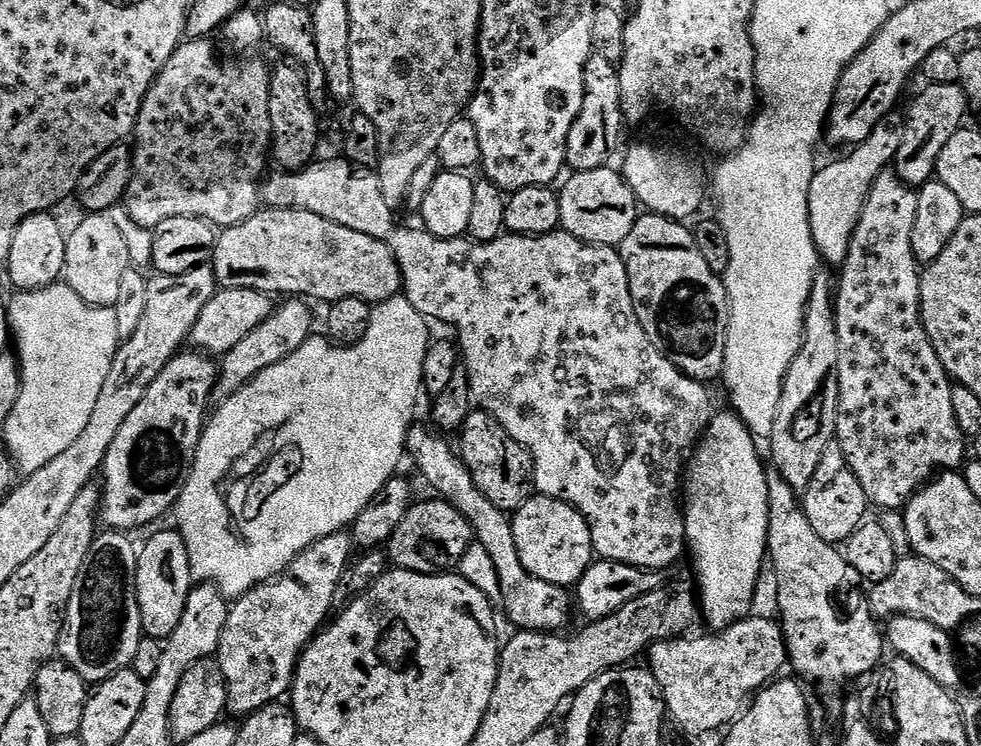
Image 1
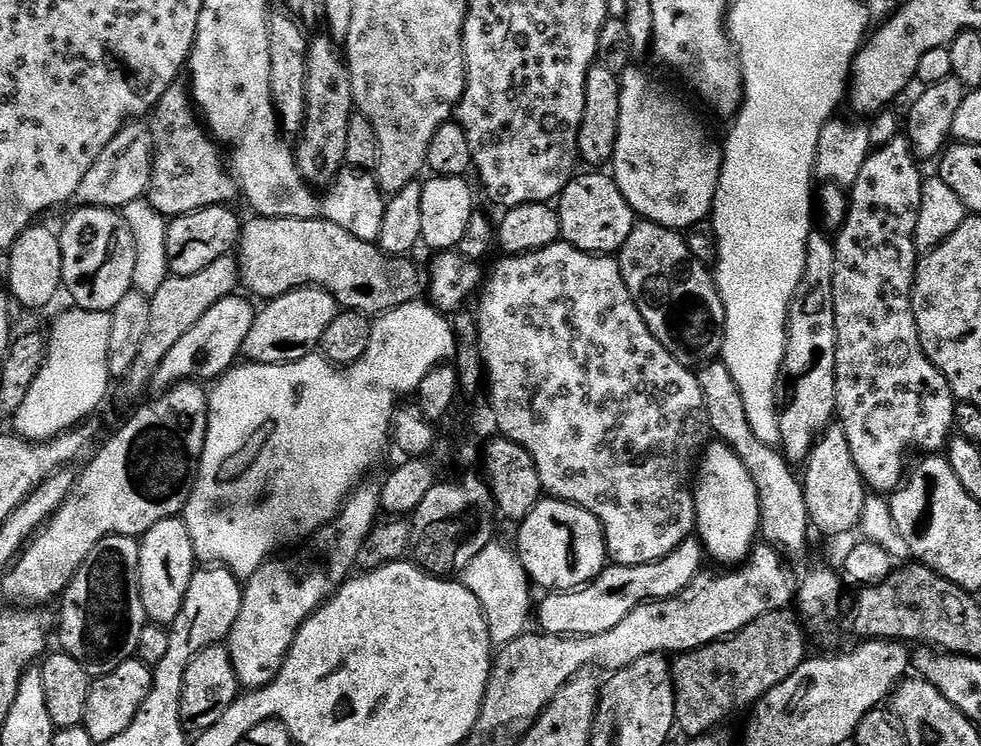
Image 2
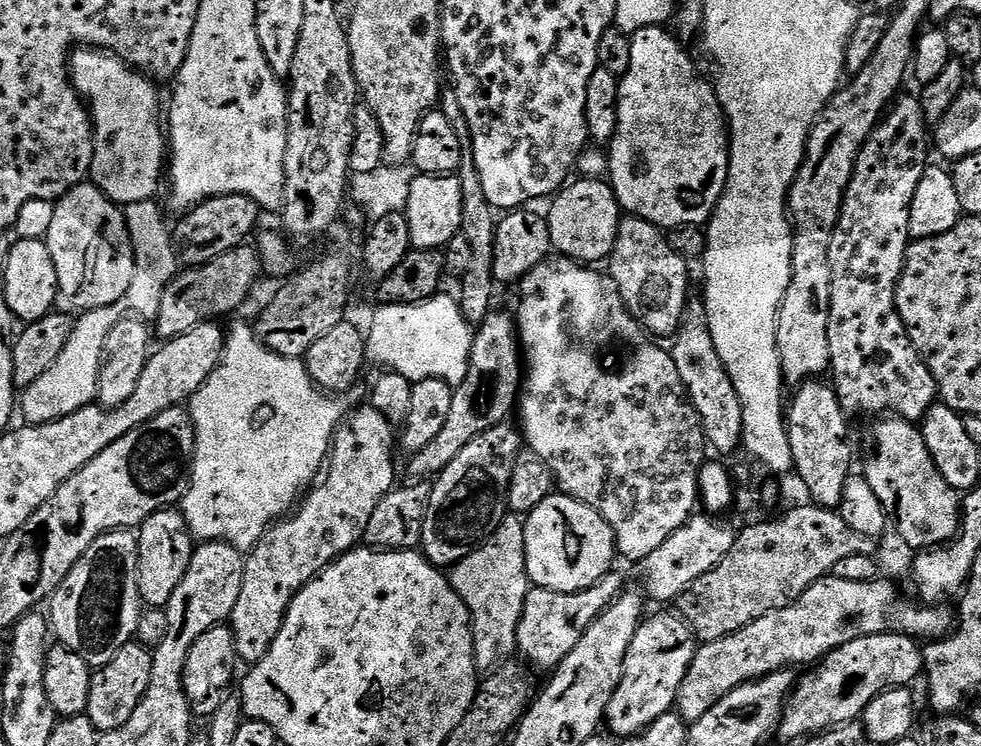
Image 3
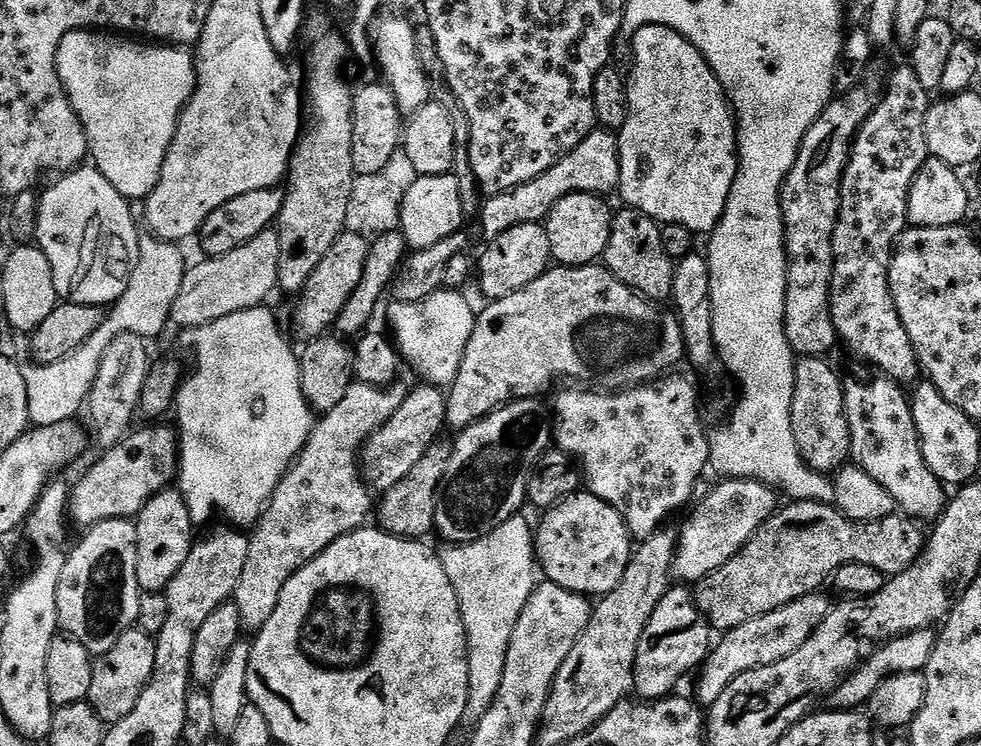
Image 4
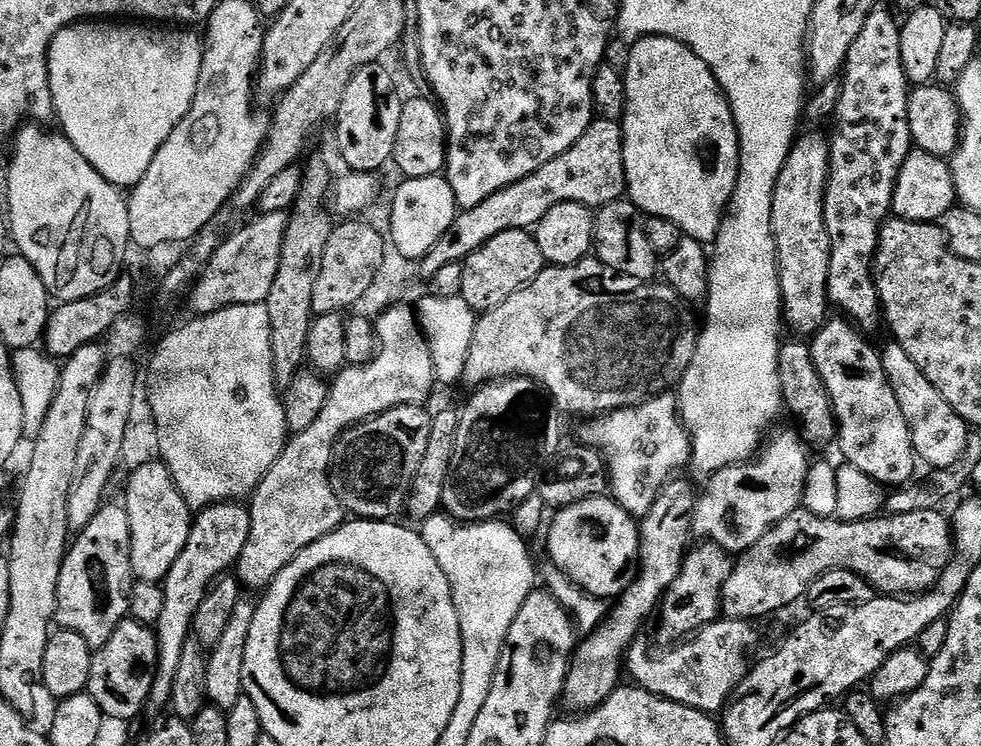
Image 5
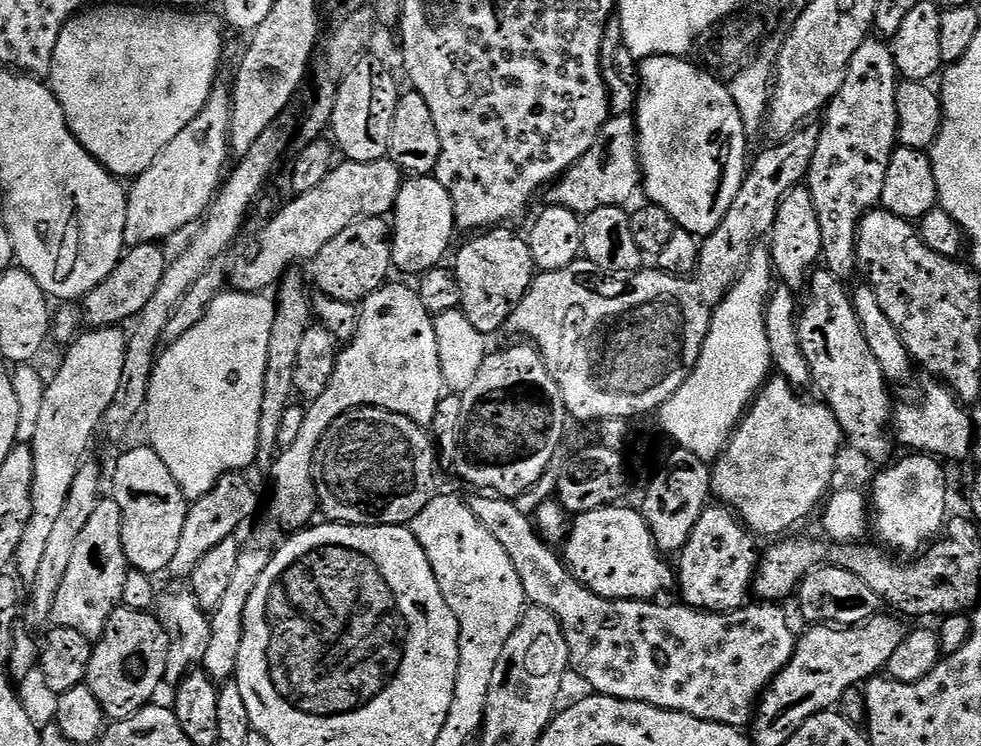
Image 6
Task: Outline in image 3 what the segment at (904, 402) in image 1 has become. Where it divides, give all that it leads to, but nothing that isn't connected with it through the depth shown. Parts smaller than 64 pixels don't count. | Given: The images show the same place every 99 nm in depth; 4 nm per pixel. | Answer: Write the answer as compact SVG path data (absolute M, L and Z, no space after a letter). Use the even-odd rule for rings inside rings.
M907 94L901 95L899 99L891 105L890 111L881 119L876 128L870 134L870 138L860 148L860 153L856 159L856 165L852 171L852 177L848 183L848 189L844 191L844 201L840 207L840 221L836 224L836 232L830 242L830 268L832 270L832 297L830 298L830 376L834 381L834 387L837 392L837 398L841 406L848 414L853 412L865 412L866 415L872 416L875 412L884 412L880 414L891 414L898 416L902 420L913 422L923 421L928 412L931 411L934 404L937 403L938 393L936 383L926 366L923 356L915 346L914 341L910 338L908 328L902 322L900 311L896 305L896 287L900 281L900 276L904 273L904 255L908 252L910 237L910 206L914 202L914 190L918 190L918 182L922 182L925 170L930 166L928 160L928 148L930 152L930 125L924 117L924 106L919 99L916 100Z

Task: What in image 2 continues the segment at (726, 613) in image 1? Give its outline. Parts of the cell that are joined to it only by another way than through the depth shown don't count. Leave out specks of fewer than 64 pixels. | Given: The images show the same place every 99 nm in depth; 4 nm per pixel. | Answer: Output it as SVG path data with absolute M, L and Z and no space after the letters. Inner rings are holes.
M712 442L705 447L694 473L692 497L696 507L695 535L704 545L705 553L720 566L739 566L748 558L758 540L760 507L758 490L750 470L742 464L742 458L730 450L728 444Z

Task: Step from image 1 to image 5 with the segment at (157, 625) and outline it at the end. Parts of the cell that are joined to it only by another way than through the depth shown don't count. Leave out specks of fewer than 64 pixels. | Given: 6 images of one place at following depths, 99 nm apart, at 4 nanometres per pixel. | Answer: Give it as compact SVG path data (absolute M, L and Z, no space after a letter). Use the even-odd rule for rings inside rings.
M159 459L138 466L128 477L128 493L122 499L122 504L128 509L132 535L132 575L136 580L160 584L168 577L170 566L178 562L190 538L194 512L172 481L172 472L167 464Z

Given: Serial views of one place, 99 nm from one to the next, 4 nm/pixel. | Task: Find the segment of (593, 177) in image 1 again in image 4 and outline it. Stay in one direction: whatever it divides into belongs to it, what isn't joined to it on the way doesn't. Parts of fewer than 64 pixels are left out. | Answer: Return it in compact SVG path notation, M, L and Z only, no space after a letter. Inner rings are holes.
M575 192L562 198L552 207L546 227L550 238L553 261L566 268L581 268L584 264L597 263L603 257L612 233L614 208L602 196L589 192Z

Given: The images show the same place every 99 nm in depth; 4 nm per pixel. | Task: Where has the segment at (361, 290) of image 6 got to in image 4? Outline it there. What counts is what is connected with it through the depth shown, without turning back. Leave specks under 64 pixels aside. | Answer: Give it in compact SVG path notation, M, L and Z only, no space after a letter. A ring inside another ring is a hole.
M345 230L334 242L334 246L330 246L326 258L318 262L318 270L310 274L306 286L298 293L297 300L300 301L292 316L292 328L300 342L316 340L335 325L338 314L342 314L342 306L350 302L350 294L354 294L358 282L362 282L368 246L369 241L361 233Z

